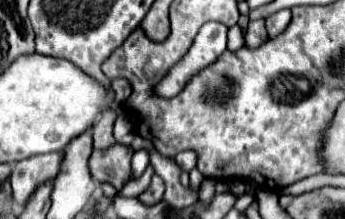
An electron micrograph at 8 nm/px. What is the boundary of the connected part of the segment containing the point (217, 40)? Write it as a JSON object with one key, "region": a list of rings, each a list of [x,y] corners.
{"region":[[[220,22],[205,23],[196,35],[186,57],[172,67],[172,71],[158,83],[156,89],[162,91],[162,95],[172,97],[176,91],[182,89],[182,83],[190,79],[190,75],[198,73],[206,67],[206,63],[214,63],[216,57],[220,57],[227,49],[228,27]]]}

